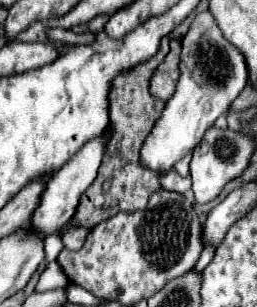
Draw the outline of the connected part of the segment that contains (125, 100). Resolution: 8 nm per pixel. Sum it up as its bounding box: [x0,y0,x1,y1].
[75,38,169,230]

